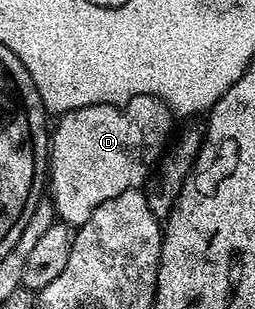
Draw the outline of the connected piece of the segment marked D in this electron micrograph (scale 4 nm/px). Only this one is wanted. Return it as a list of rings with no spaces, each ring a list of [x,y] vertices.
[[[137,94],[130,102],[121,105],[106,104],[103,106],[84,106],[78,110],[68,110],[66,114],[60,115],[60,117],[56,119],[57,127],[52,127],[51,130],[49,160],[47,163],[47,194],[52,201],[54,215],[56,215],[64,225],[70,228],[76,228],[82,226],[87,220],[91,220],[95,208],[99,208],[99,204],[103,204],[103,200],[111,200],[111,196],[119,196],[119,192],[142,189],[151,177],[149,166],[156,167],[166,153],[167,147],[170,145],[171,135],[174,133],[173,121],[175,121],[175,115],[173,111],[170,110],[169,105],[161,101],[160,98],[156,98],[150,94]]]

